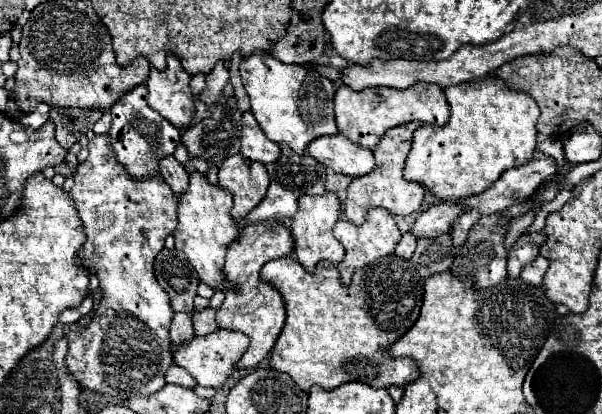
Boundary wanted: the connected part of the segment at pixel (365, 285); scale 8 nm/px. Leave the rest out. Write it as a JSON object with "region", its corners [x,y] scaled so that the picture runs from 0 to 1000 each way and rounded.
{"region":[[[485,618],[458,623],[435,647],[435,676],[455,686],[472,725],[475,725],[475,783],[472,797],[452,841],[449,884],[482,903],[482,913],[512,947],[515,932],[528,928],[535,937],[558,937],[571,923],[605,923],[621,937],[645,937],[651,928],[674,932],[678,923],[698,913],[694,879],[684,865],[651,865],[645,860],[645,836],[651,836],[674,797],[688,787],[698,758],[701,720],[704,720],[704,681],[691,647],[684,647],[681,628],[661,618],[641,618],[625,628],[625,638],[611,638],[588,662],[581,691],[565,681],[561,647],[551,633],[535,628],[525,643],[525,657],[508,657]]]}

